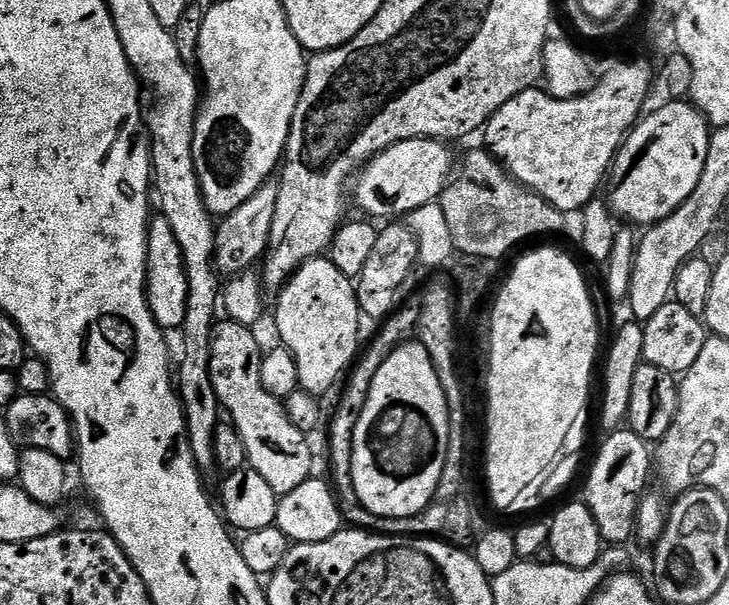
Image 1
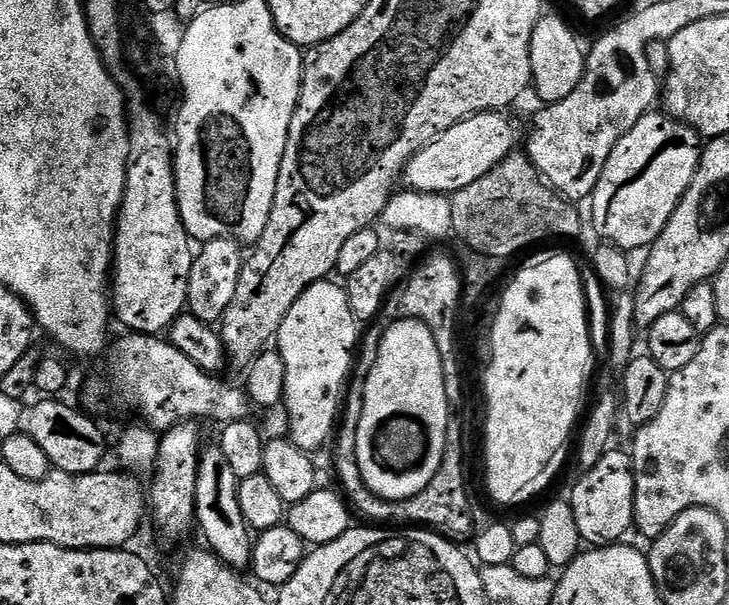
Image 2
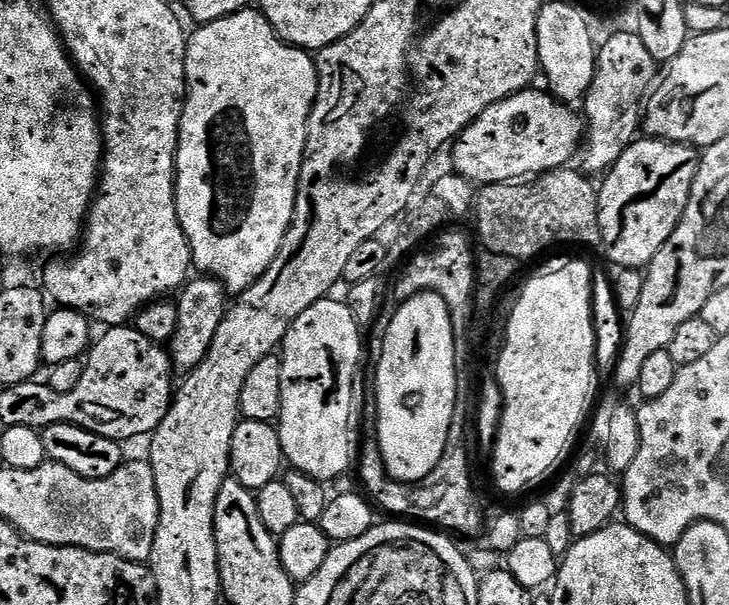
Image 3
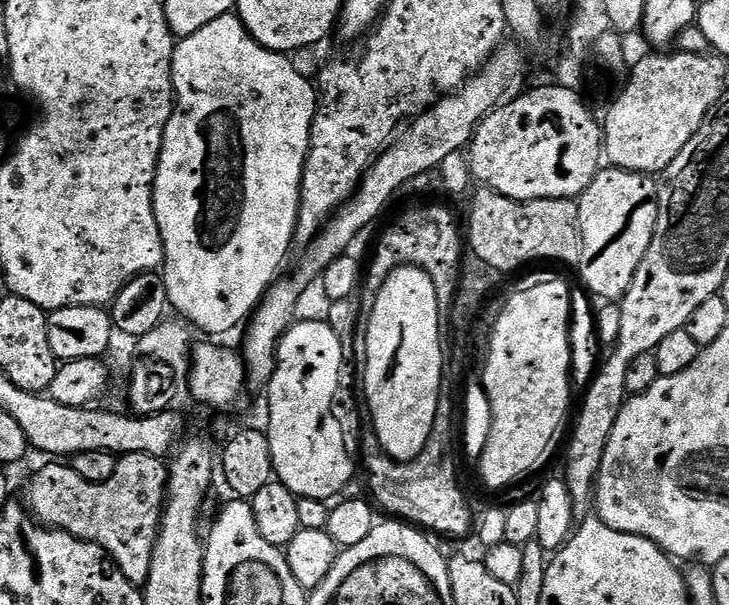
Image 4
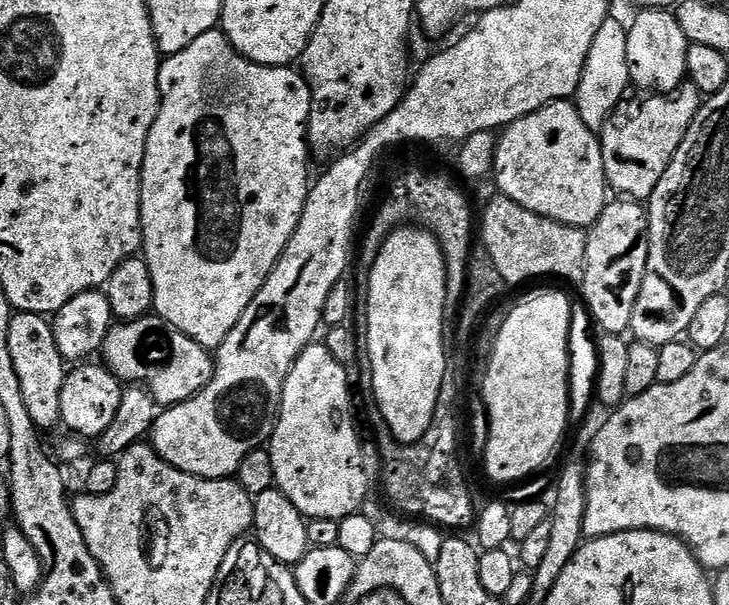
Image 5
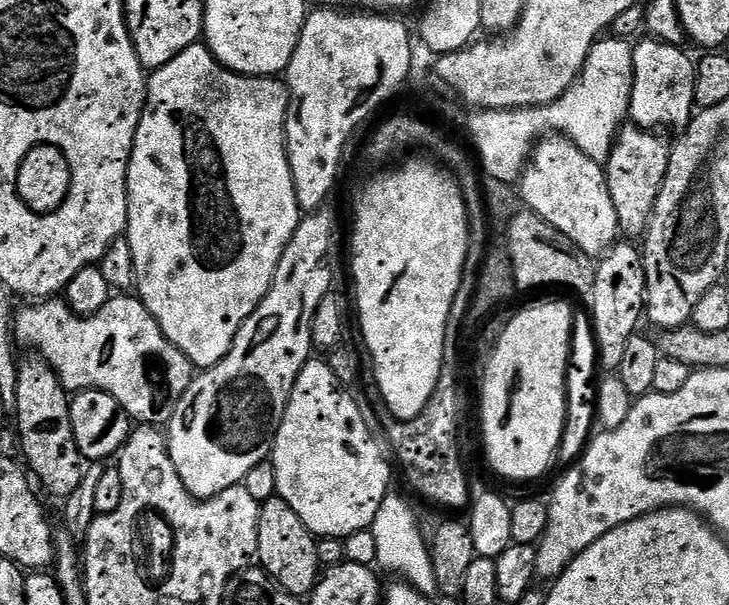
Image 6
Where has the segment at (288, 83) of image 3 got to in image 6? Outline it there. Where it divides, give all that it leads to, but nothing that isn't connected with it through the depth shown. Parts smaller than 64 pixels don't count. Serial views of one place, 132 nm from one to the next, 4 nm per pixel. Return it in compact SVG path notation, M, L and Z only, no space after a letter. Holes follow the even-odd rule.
M203 42L194 43L182 50L182 54L170 58L166 66L155 69L147 77L147 82L148 96L144 100L144 113L136 131L132 157L128 163L126 239L130 254L134 254L135 291L146 310L150 310L150 314L158 322L158 326L162 326L162 334L166 334L166 338L170 338L170 342L174 342L174 346L178 346L178 350L186 354L193 369L207 370L222 358L226 358L238 330L244 325L246 318L254 314L254 310L270 290L282 254L302 219L302 209L296 197L294 178L288 161L288 140L284 137L290 97L287 87L279 79L271 76L244 76L241 72L231 72L229 68L224 68Z

